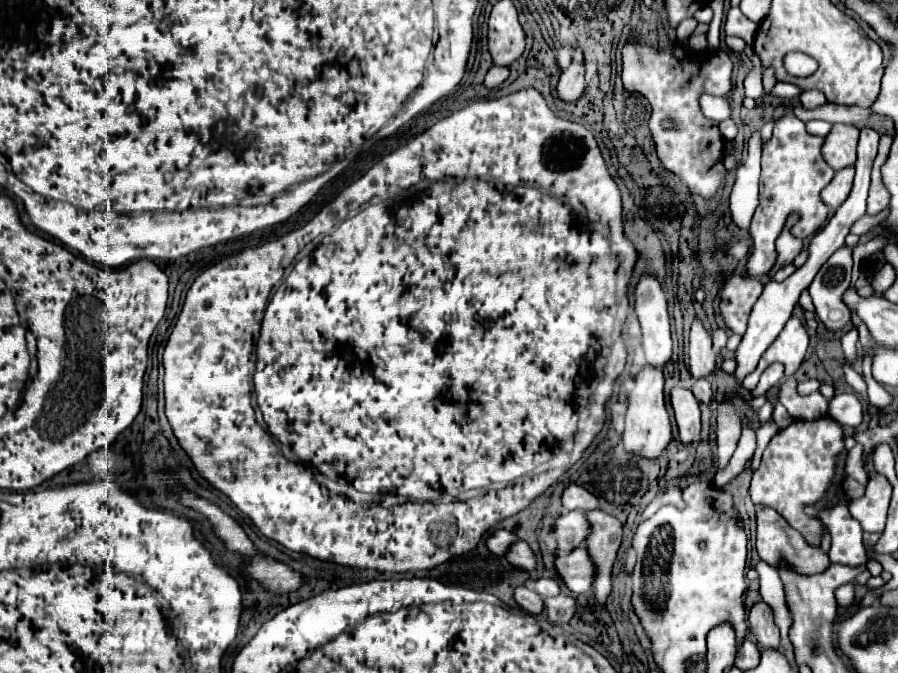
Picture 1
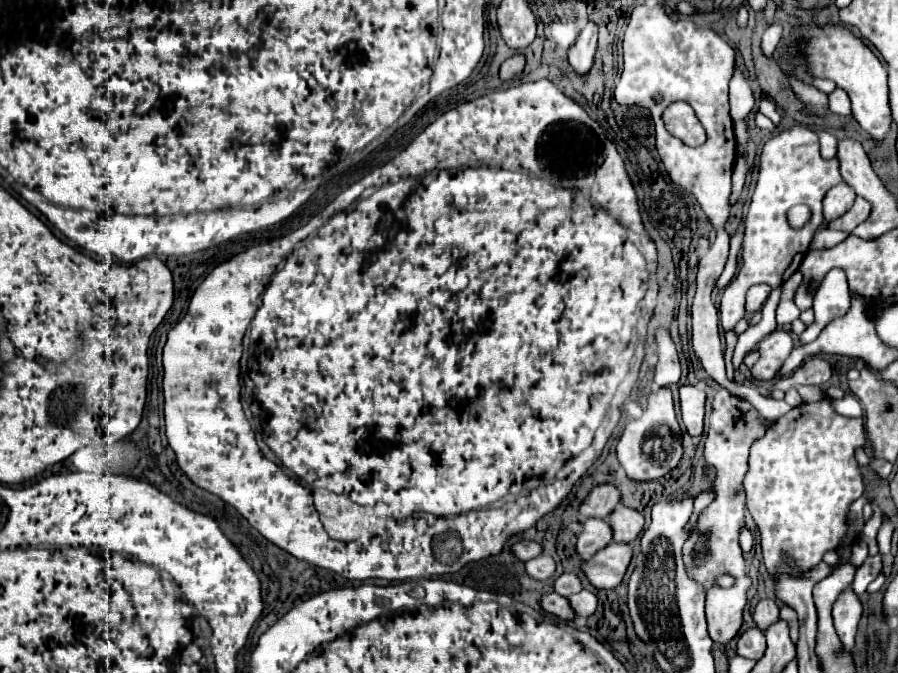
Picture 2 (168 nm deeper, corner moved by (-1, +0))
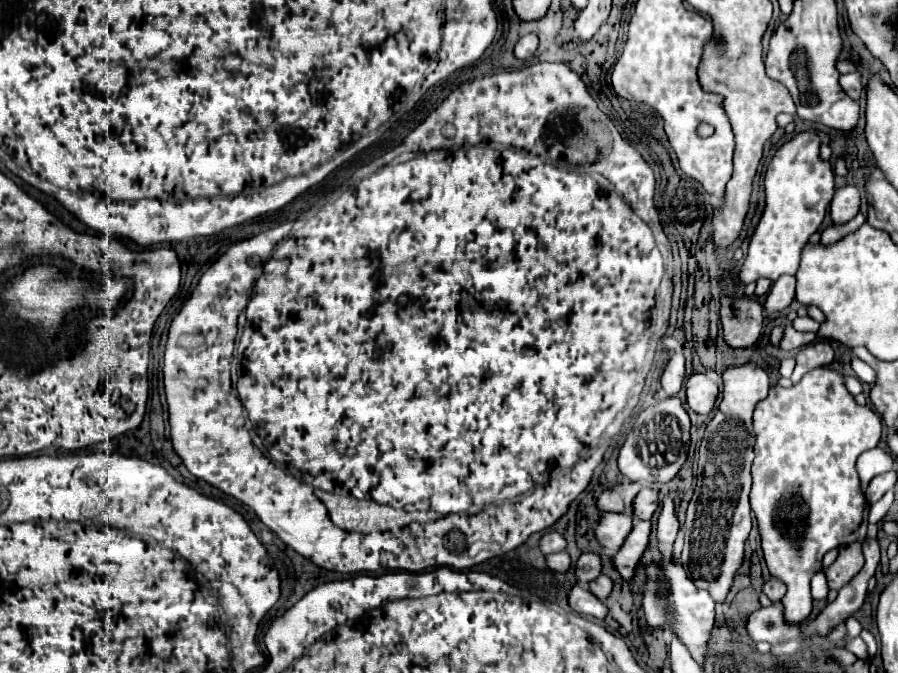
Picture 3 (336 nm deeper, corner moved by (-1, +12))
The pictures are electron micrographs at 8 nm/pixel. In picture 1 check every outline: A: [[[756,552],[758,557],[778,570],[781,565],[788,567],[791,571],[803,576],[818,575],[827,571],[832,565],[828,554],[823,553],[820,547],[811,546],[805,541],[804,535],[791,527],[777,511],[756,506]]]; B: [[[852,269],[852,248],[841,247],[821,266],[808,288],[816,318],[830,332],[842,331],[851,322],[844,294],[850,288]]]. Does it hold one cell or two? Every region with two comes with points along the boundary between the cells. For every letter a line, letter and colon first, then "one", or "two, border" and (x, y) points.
A: one
B: one

